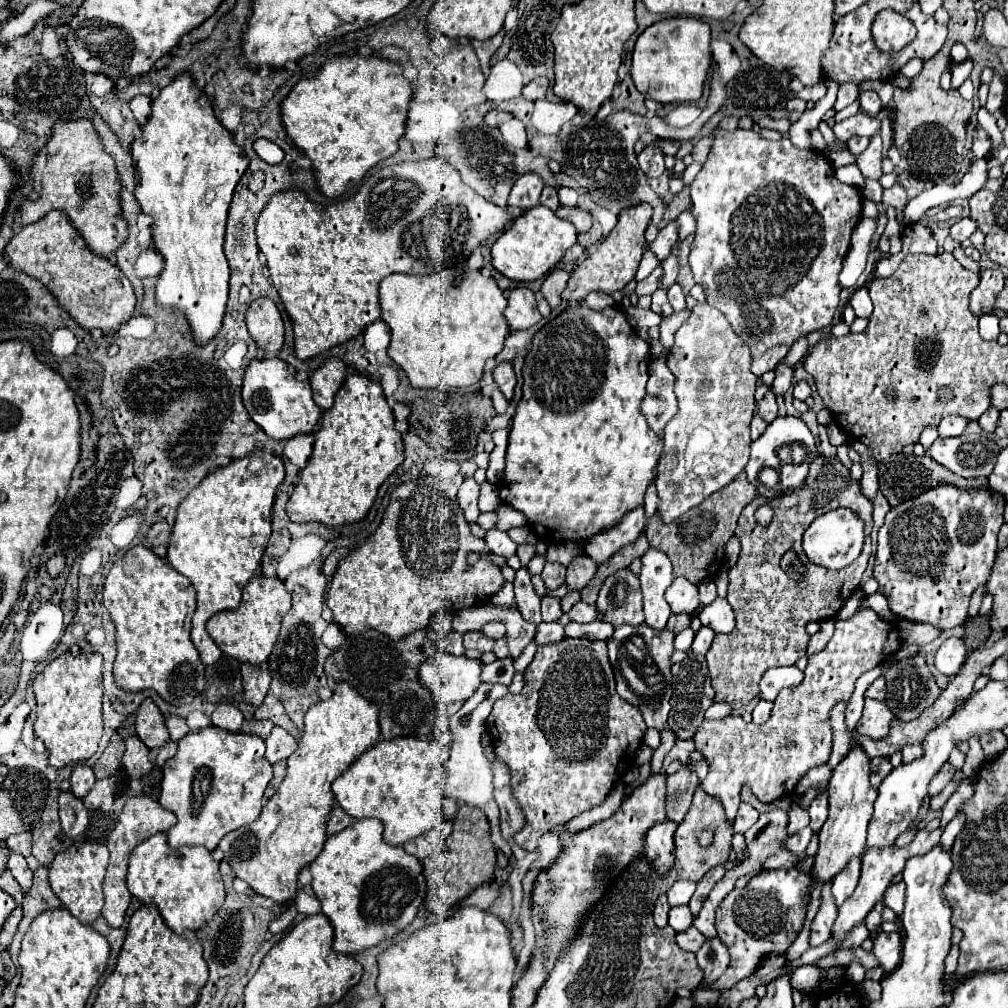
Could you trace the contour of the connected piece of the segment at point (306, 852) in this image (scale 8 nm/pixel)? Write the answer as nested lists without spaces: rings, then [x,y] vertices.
[[[345,681],[335,685],[333,697],[307,709],[299,747],[287,759],[287,775],[277,793],[267,801],[257,821],[227,833],[219,843],[233,873],[247,881],[255,893],[271,897],[277,903],[297,897],[297,873],[321,853],[327,839],[325,819],[335,803],[331,781],[379,741],[377,713],[377,703],[365,699]]]

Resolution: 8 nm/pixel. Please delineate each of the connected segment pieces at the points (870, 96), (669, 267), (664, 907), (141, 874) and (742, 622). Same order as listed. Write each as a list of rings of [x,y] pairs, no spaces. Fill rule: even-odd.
[[[863,91],[863,93],[859,95],[859,103],[861,103],[861,109],[863,109],[865,113],[877,115],[877,113],[881,111],[881,99],[879,99],[877,91]]]
[[[681,241],[673,247],[671,255],[661,263],[661,267],[663,267],[663,271],[665,271],[663,289],[669,289],[669,287],[677,281],[677,275],[679,275],[679,247],[681,247]]]
[[[661,895],[655,903],[655,911],[653,911],[653,917],[655,917],[655,923],[657,927],[665,927],[667,925],[667,913],[669,913],[669,903],[667,903],[667,895]]]
[[[165,833],[151,835],[133,849],[127,871],[127,887],[131,895],[145,905],[157,905],[167,927],[175,933],[183,933],[185,929],[197,931],[203,927],[219,911],[225,899],[219,861],[213,859],[211,851],[197,845],[173,849],[169,847]]]
[[[819,455],[817,459],[813,459],[809,479],[805,479],[805,487],[801,487],[801,491],[793,491],[793,495],[783,495],[781,499],[777,499],[771,523],[759,525],[755,519],[755,511],[765,503],[767,499],[759,495],[739,515],[735,535],[741,541],[741,555],[737,559],[737,565],[729,571],[727,595],[727,601],[733,605],[737,625],[727,635],[715,635],[713,645],[705,655],[715,701],[727,703],[735,711],[739,711],[759,695],[757,685],[765,669],[793,665],[799,657],[807,655],[809,635],[805,631],[805,625],[809,621],[823,621],[837,615],[837,611],[859,587],[861,575],[871,555],[873,505],[869,503],[869,499],[865,499],[859,483],[851,479],[849,469],[843,467],[837,457],[829,459]],[[837,507],[849,507],[857,511],[857,515],[861,515],[861,519],[865,521],[865,547],[859,559],[855,559],[849,567],[833,571],[807,559],[801,537],[809,523],[821,511],[831,511]],[[789,549],[793,549],[807,567],[807,575],[801,581],[791,581],[779,567],[781,555]]]

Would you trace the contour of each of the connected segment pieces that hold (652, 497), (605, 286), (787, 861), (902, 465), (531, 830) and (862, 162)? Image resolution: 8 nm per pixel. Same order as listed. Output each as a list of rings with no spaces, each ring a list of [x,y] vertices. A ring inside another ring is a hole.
[[[653,480],[648,487],[645,498],[644,498],[644,507],[645,507],[645,527],[643,532],[646,532],[647,527],[647,521],[649,520],[649,517],[653,516],[656,511],[659,504],[659,497],[657,495],[655,480]]]
[[[639,203],[633,207],[625,207],[619,213],[619,221],[615,229],[599,243],[597,249],[589,253],[581,263],[575,265],[573,275],[569,277],[569,283],[563,291],[565,301],[583,301],[589,291],[603,291],[603,293],[613,293],[623,289],[637,273],[637,265],[641,261],[643,249],[645,249],[645,229],[651,219],[651,205]]]
[[[779,851],[775,855],[771,855],[767,859],[767,863],[763,865],[763,869],[779,869],[779,867],[795,867],[799,861],[797,855],[789,853],[789,851]]]
[[[899,453],[899,455],[891,455],[889,461],[885,463],[879,463],[879,489],[881,493],[887,497],[887,501],[895,507],[897,503],[903,503],[907,499],[913,499],[941,483],[947,483],[947,485],[953,485],[957,489],[987,489],[989,483],[987,479],[983,477],[977,477],[977,479],[963,479],[955,473],[951,473],[949,469],[945,469],[943,465],[939,465],[935,459],[923,455],[923,457],[915,457],[913,453],[911,455],[905,455],[905,453]]]
[[[571,639],[539,647],[533,661],[525,669],[525,687],[519,695],[507,695],[495,701],[487,717],[487,731],[493,737],[497,755],[511,769],[511,791],[525,813],[521,831],[515,833],[519,847],[531,851],[537,841],[553,825],[565,823],[579,813],[601,805],[609,789],[633,765],[635,753],[645,735],[641,711],[615,691],[615,675],[607,657],[607,641]]]
[[[875,135],[875,137],[871,137],[869,147],[857,157],[857,167],[861,169],[861,173],[865,177],[879,179],[883,175],[881,173],[881,159],[883,159],[883,153],[881,153],[881,135]]]

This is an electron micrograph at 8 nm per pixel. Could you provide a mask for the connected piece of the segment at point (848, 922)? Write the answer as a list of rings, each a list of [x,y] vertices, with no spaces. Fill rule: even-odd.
[[[941,827],[935,829],[935,831],[925,831],[925,829],[921,829],[921,831],[915,835],[915,839],[913,839],[909,845],[905,845],[905,847],[891,847],[889,851],[885,851],[885,849],[867,849],[867,851],[865,851],[865,857],[861,859],[861,879],[859,879],[859,885],[857,885],[855,893],[839,907],[839,917],[837,917],[835,925],[833,925],[831,941],[835,941],[837,945],[841,945],[841,943],[845,941],[845,937],[849,935],[849,931],[851,931],[857,923],[865,921],[865,917],[869,915],[869,911],[871,911],[879,901],[883,901],[885,889],[891,885],[891,879],[893,879],[897,873],[903,871],[905,861],[907,861],[911,855],[923,855],[925,851],[929,851],[929,847],[937,845],[941,833],[943,833]]]

